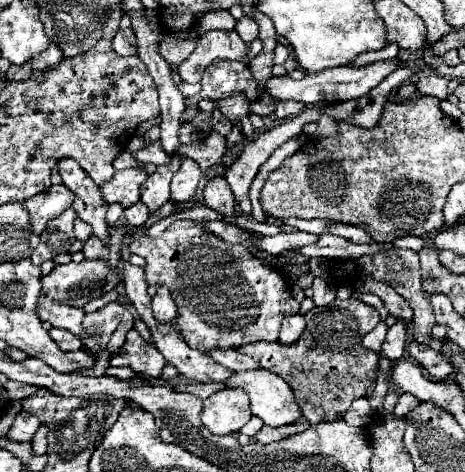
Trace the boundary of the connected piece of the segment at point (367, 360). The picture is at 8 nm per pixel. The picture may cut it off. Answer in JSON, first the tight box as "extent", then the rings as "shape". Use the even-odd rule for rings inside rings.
{"extent":[240,300,380,426],"shape":[[[334,300],[330,306],[312,308],[306,316],[304,338],[296,346],[284,346],[280,342],[252,342],[252,346],[240,348],[240,352],[256,358],[262,368],[284,378],[292,386],[304,418],[312,426],[320,422],[332,422],[342,416],[356,398],[362,398],[364,392],[376,382],[378,354],[362,346],[362,338],[372,332],[380,314],[374,306],[368,306],[360,300]]]}

